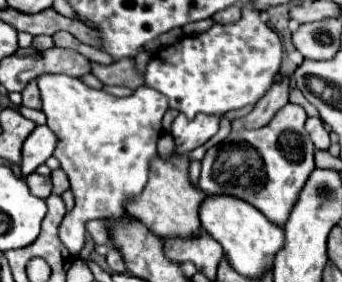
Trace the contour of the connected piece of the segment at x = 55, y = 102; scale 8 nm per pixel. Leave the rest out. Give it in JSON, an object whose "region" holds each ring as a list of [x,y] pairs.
{"region":[[[42,74],[38,78],[38,86],[42,90],[42,112],[48,118],[48,128],[58,136],[54,156],[60,160],[76,198],[76,206],[66,212],[58,228],[58,238],[70,254],[76,256],[86,242],[86,222],[96,218],[120,218],[126,212],[126,202],[144,190],[150,174],[150,162],[158,156],[156,146],[162,136],[162,116],[168,110],[168,102],[148,86],[140,86],[128,98],[116,98],[66,74]]]}

